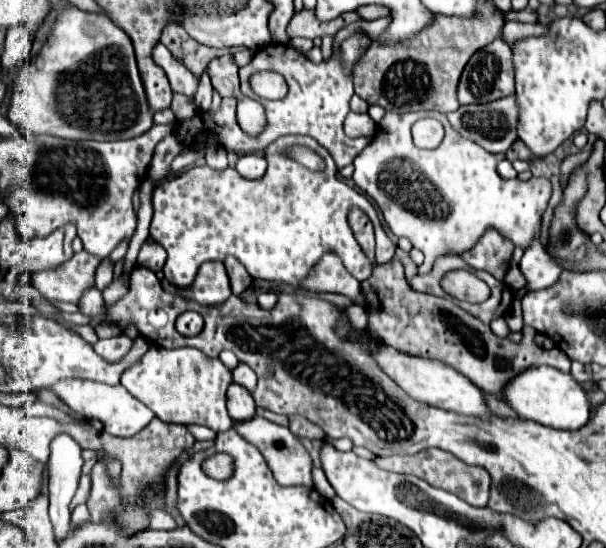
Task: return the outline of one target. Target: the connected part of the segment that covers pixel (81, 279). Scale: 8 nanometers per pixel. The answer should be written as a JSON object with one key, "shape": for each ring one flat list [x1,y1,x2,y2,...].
{"shape":[[88,252,74,254,68,262,60,268,34,272,34,288,46,300,64,300,64,302,78,302,82,292,94,284,94,274,102,258,92,256]]}

